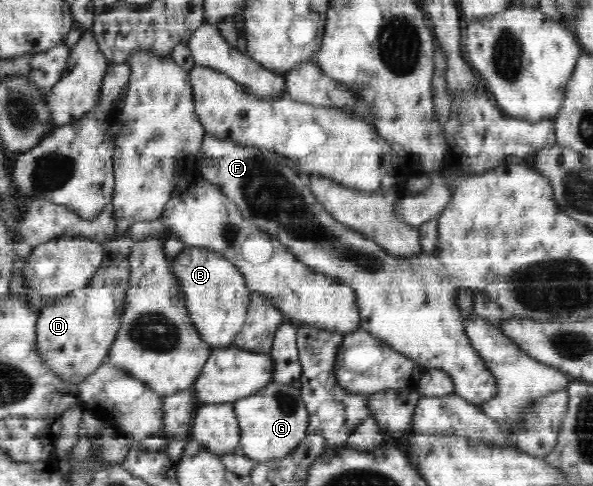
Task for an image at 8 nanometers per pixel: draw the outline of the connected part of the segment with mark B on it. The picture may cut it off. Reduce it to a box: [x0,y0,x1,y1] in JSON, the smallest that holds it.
[171,246,251,348]

